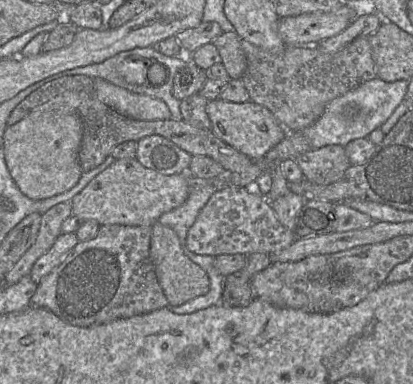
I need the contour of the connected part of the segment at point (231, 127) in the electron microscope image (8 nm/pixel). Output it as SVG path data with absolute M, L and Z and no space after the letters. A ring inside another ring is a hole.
M220 98L210 100L206 105L206 112L211 121L212 132L254 162L262 160L288 133L269 109L251 100L244 103L228 102Z

